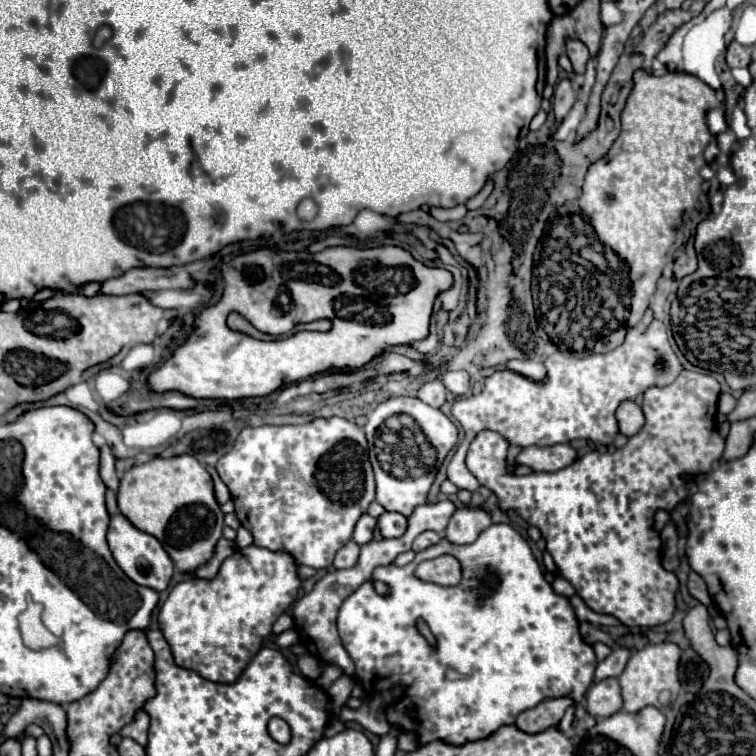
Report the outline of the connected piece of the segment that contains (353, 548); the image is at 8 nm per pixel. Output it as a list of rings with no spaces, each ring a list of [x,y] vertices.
[[[349,540],[349,542],[345,542],[345,544],[341,546],[341,550],[335,554],[335,562],[333,562],[333,566],[335,566],[335,568],[355,566],[357,558],[359,558],[359,544],[353,542],[353,540]]]

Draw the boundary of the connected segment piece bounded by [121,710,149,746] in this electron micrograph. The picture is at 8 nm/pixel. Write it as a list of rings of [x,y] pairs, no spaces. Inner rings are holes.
[[[137,710],[133,722],[127,724],[127,726],[121,730],[121,736],[133,738],[133,740],[139,742],[141,746],[145,746],[145,744],[147,744],[147,726],[149,726],[147,714],[145,714],[143,710]]]

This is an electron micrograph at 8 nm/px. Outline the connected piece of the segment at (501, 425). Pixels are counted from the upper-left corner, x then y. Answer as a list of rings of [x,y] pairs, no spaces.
[[[653,320],[647,328],[633,326],[621,346],[607,354],[589,354],[583,358],[555,352],[545,360],[547,378],[533,382],[511,370],[497,370],[485,380],[485,388],[471,396],[459,398],[453,404],[453,416],[465,430],[465,440],[455,450],[447,478],[456,487],[471,492],[480,484],[465,466],[465,454],[473,438],[481,430],[493,430],[501,434],[509,446],[553,446],[569,444],[575,438],[589,438],[593,442],[609,446],[619,432],[615,410],[623,400],[635,400],[647,386],[667,386],[683,370],[679,358],[669,346],[663,322]]]

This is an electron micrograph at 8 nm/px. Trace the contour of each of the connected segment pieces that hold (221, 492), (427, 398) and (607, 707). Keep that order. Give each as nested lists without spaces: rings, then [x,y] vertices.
[[[207,466],[207,472],[211,474],[211,478],[213,478],[213,484],[215,484],[215,496],[217,496],[217,502],[219,504],[225,504],[229,498],[231,498],[231,494],[229,494],[229,490],[227,490],[227,486],[223,484],[223,480],[219,478],[219,474],[217,474],[217,470],[213,468],[213,466]]]
[[[429,380],[421,386],[417,398],[423,400],[425,404],[429,404],[429,406],[439,408],[439,406],[445,404],[445,394],[447,394],[447,388],[441,380]]]
[[[605,678],[601,682],[593,682],[587,694],[587,712],[591,716],[611,716],[623,708],[619,680]]]

